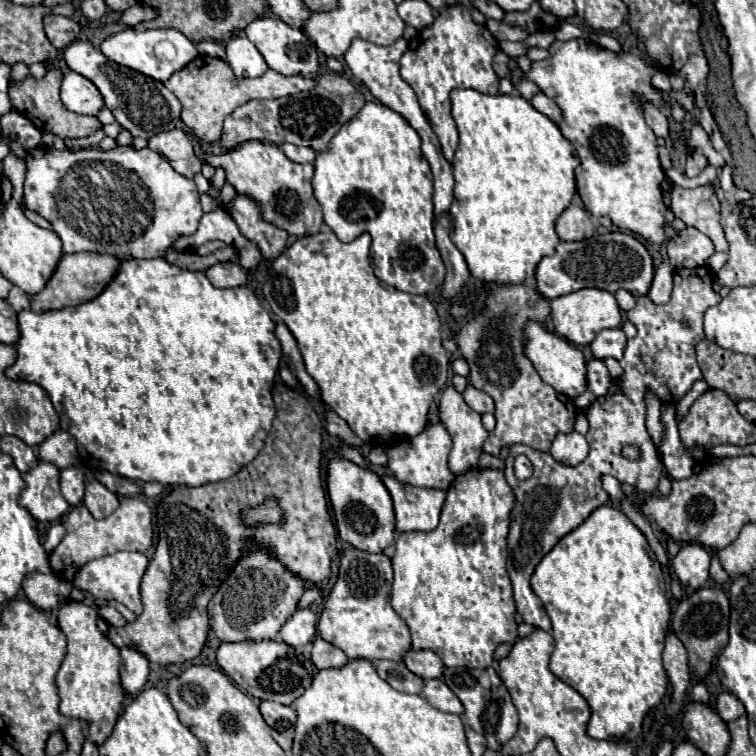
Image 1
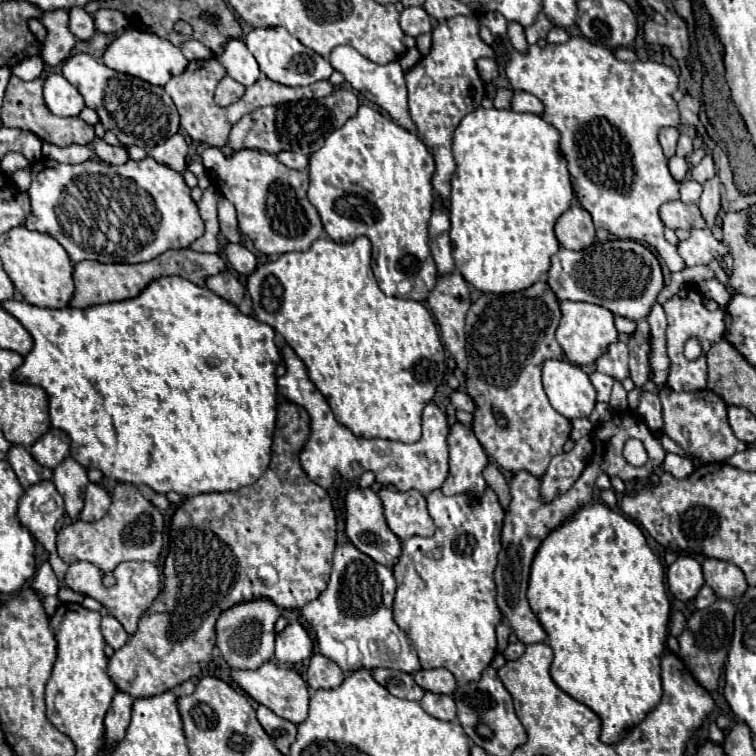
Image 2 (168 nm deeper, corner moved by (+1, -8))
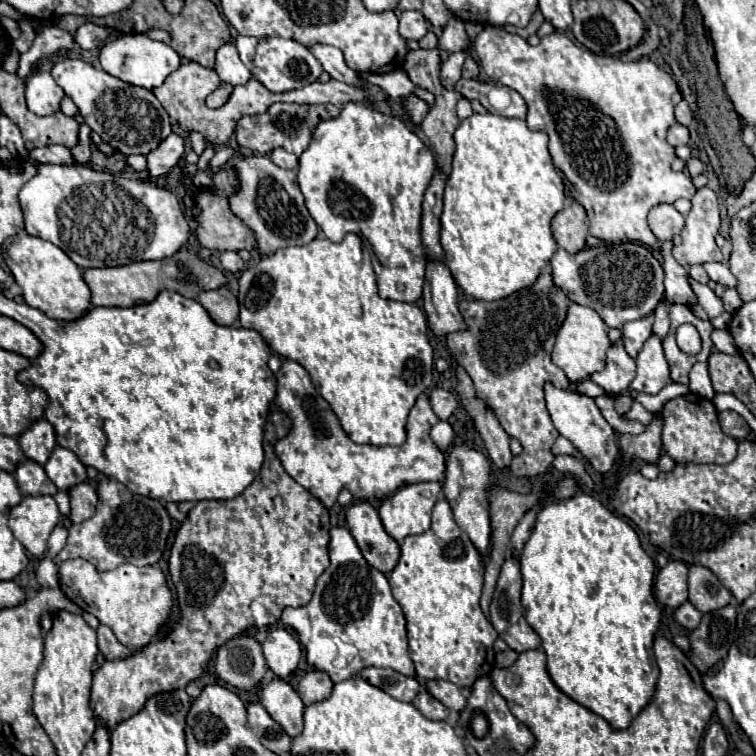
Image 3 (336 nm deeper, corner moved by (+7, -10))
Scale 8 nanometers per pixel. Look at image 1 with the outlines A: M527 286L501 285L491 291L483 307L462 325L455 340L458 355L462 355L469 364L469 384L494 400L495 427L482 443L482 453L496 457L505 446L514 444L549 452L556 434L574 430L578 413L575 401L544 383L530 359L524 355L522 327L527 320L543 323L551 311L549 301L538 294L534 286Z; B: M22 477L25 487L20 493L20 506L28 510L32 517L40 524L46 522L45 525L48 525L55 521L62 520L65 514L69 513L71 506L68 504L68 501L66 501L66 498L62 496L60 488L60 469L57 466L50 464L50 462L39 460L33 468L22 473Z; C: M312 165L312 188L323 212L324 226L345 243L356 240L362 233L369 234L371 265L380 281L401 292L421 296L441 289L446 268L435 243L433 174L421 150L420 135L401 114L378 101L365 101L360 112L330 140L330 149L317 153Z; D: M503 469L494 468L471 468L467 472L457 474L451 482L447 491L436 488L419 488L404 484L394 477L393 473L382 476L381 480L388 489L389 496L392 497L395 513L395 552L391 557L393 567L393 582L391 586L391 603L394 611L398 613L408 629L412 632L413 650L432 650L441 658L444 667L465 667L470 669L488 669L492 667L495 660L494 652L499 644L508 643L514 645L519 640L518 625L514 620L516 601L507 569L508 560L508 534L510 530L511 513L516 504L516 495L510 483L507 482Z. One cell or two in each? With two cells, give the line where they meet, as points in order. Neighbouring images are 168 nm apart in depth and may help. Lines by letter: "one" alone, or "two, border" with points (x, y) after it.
A: one
B: one
C: one
D: two, border (447, 491), (439, 513), (438, 523), (433, 529), (428, 531), (402, 531), (396, 534)

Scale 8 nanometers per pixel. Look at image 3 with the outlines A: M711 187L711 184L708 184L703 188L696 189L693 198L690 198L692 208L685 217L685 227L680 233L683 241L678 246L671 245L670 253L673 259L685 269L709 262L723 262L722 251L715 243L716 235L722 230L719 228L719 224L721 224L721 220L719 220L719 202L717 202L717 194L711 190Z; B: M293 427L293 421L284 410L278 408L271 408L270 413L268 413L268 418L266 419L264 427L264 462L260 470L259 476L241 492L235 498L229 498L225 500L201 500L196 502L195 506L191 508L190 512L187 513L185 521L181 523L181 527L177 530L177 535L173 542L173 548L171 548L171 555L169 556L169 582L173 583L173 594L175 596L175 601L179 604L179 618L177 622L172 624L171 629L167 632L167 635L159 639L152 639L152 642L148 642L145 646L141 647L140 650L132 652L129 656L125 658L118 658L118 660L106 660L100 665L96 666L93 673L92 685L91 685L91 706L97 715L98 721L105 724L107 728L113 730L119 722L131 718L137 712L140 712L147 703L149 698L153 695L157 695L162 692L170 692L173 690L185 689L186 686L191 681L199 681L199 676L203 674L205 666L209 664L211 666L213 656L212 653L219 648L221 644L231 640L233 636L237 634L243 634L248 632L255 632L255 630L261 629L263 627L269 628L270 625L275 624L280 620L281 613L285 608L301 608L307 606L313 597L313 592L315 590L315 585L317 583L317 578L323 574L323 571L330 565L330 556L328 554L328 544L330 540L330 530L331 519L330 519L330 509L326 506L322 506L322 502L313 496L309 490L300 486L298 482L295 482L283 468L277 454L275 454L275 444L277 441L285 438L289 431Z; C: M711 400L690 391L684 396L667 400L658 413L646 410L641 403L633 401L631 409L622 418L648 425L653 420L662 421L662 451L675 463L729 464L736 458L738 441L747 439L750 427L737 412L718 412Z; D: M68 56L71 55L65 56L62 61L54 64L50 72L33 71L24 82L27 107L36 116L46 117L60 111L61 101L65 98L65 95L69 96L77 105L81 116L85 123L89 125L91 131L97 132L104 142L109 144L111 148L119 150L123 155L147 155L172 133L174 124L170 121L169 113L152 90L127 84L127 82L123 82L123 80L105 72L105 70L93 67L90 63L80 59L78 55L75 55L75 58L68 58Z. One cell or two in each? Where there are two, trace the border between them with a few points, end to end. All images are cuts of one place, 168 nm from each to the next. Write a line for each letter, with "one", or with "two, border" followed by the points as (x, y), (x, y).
A: one
B: one
C: two, border (718, 412), (717, 421), (720, 428), (730, 437), (738, 440)
D: two, border (50, 72), (54, 81), (65, 94)

